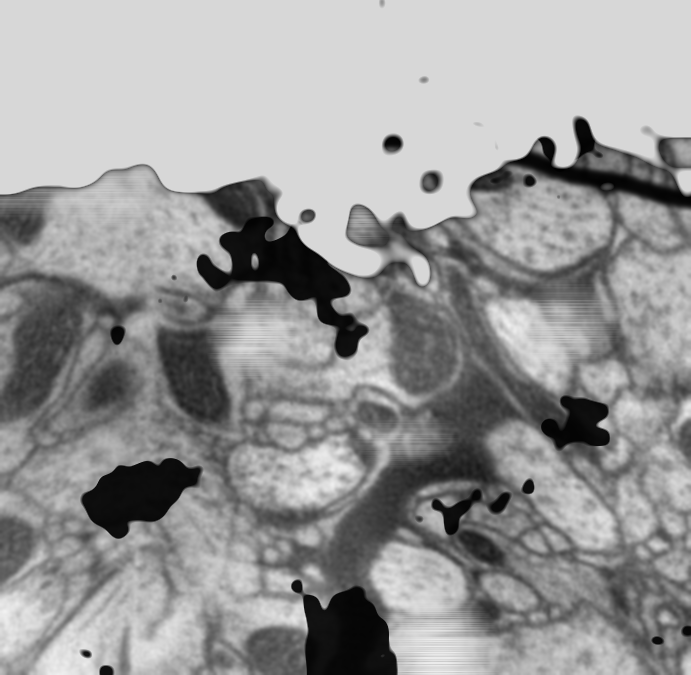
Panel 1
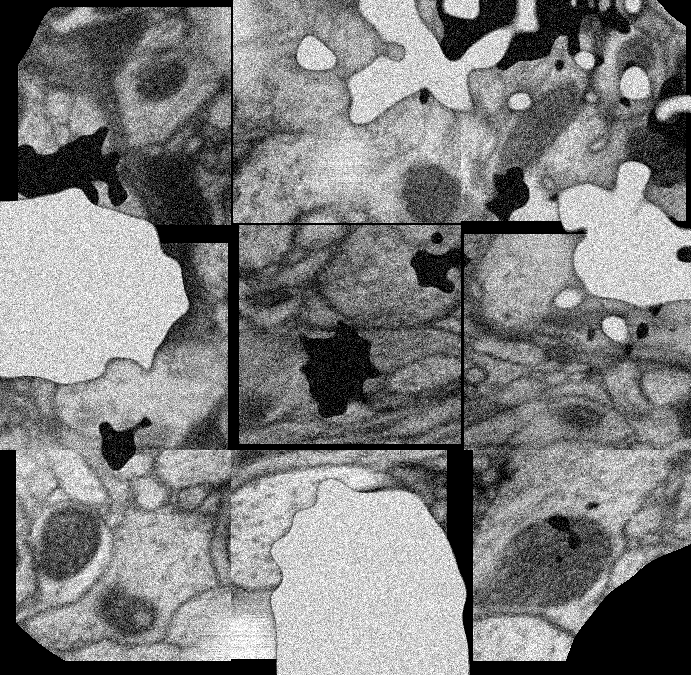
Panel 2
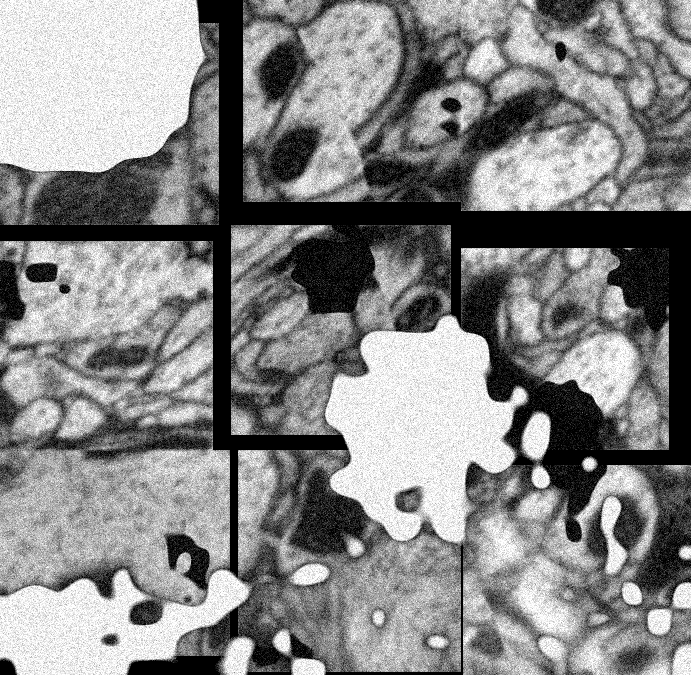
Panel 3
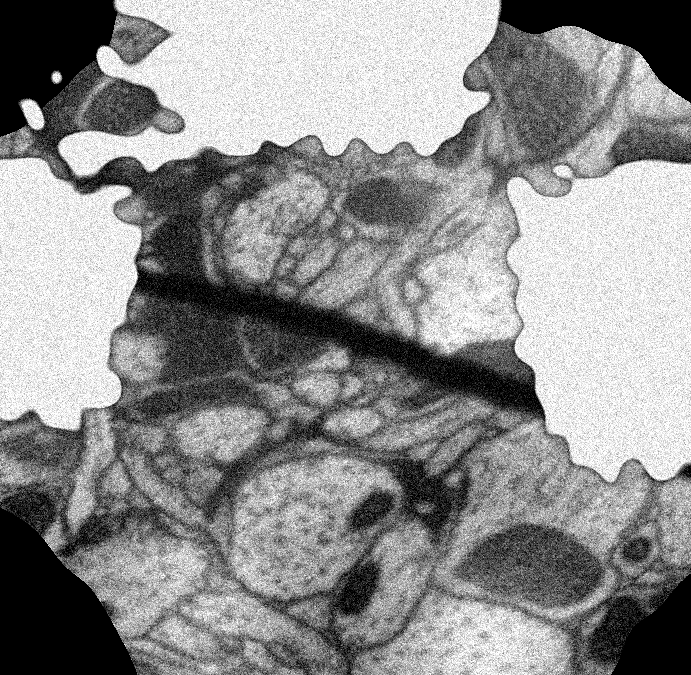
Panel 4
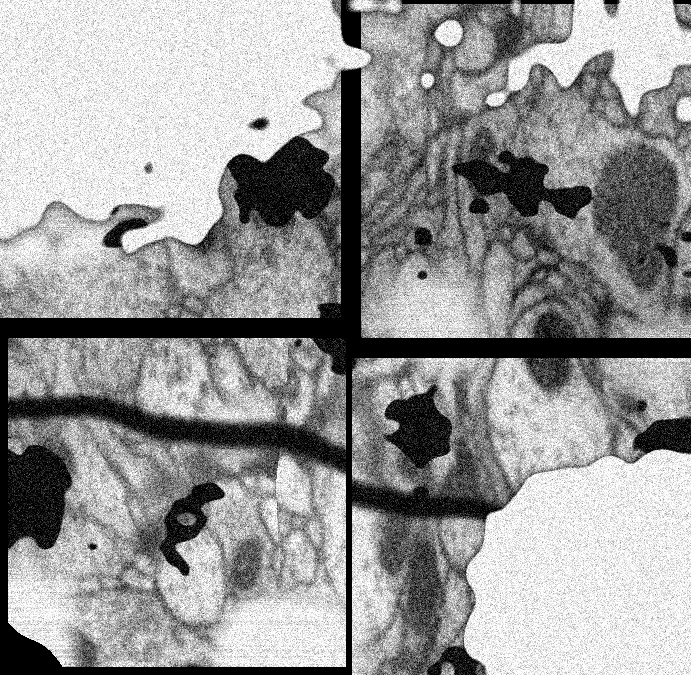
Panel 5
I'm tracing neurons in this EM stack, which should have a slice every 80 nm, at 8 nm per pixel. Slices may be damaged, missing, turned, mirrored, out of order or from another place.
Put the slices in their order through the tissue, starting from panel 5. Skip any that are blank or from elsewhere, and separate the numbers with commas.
5, 2, 3, 1, 4

